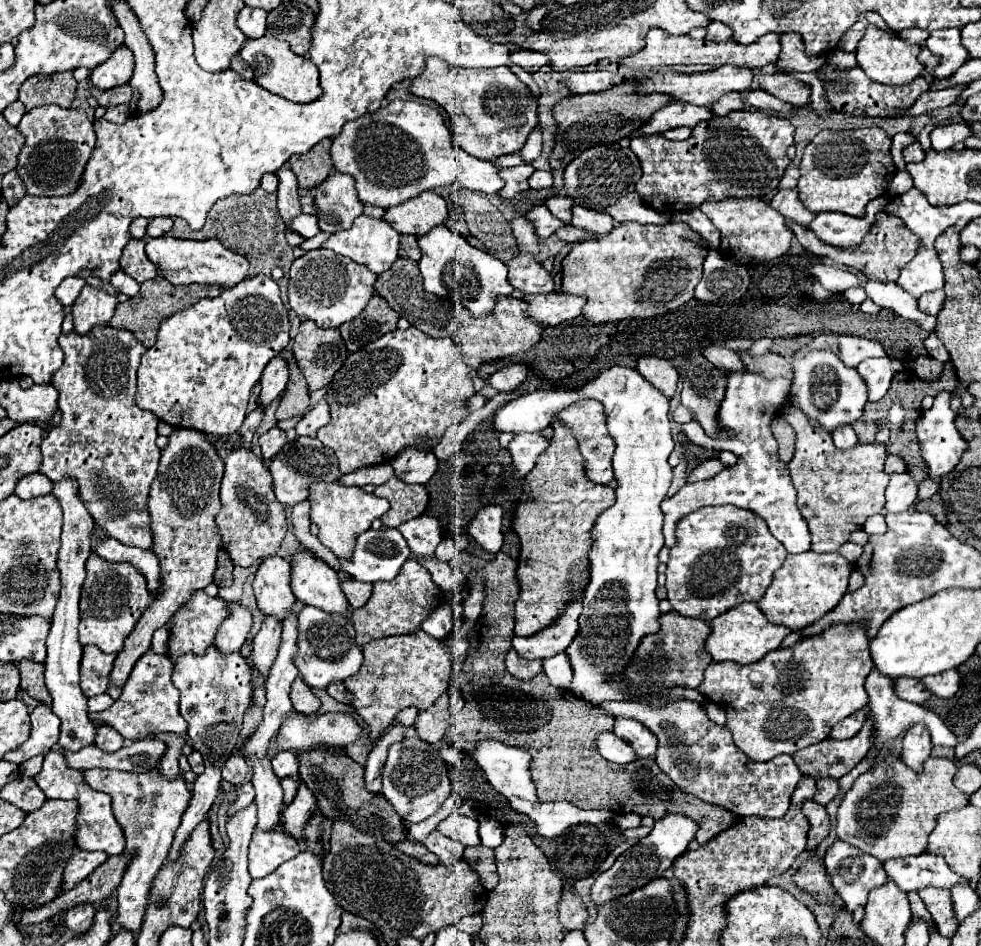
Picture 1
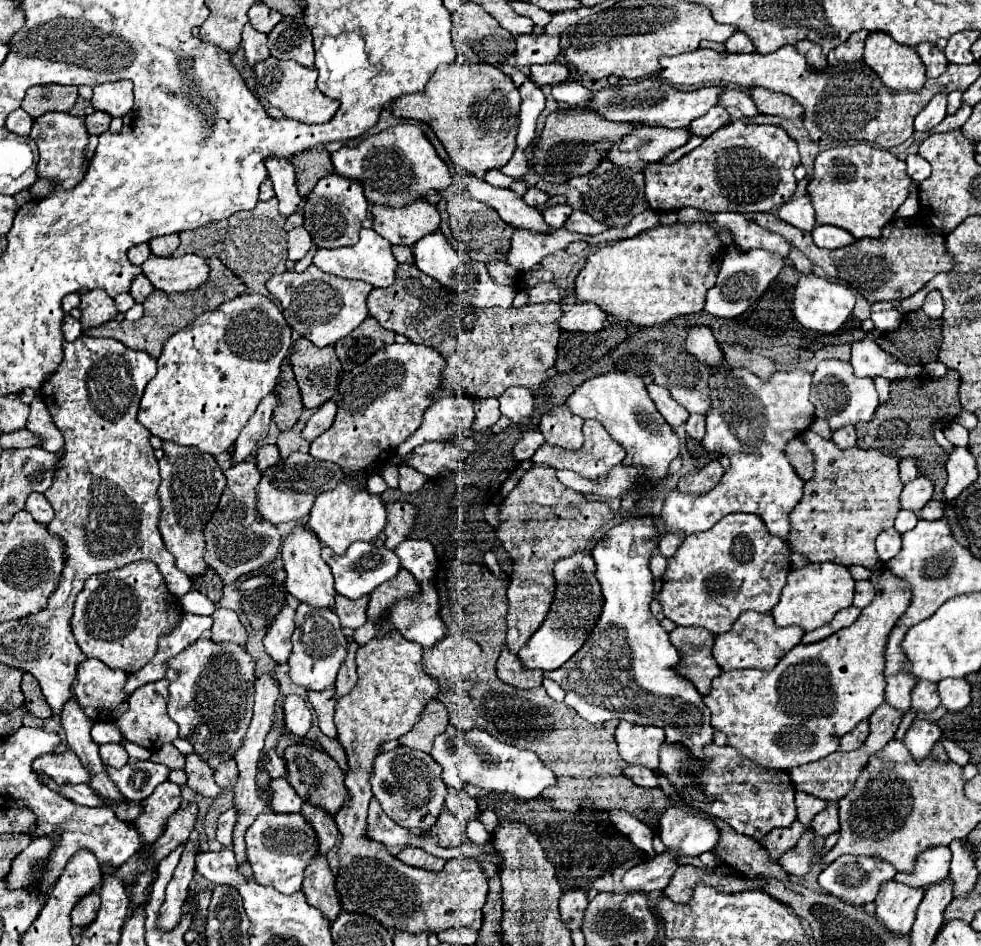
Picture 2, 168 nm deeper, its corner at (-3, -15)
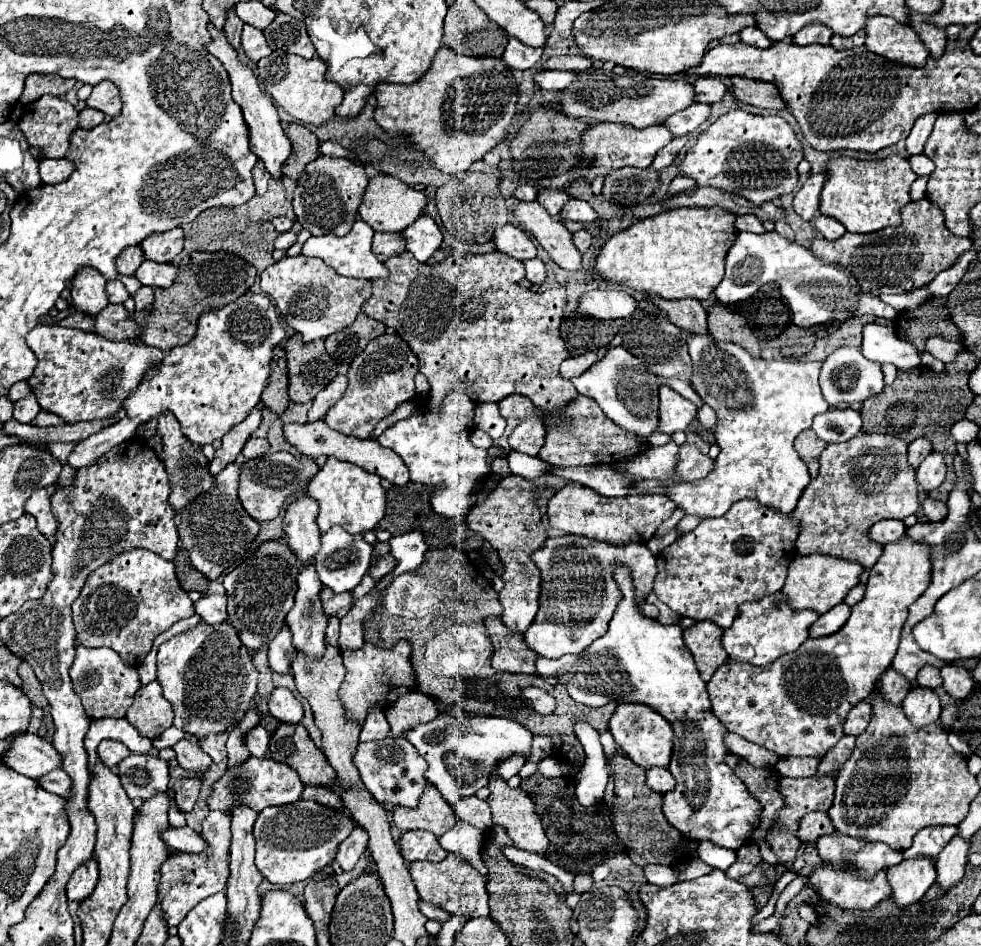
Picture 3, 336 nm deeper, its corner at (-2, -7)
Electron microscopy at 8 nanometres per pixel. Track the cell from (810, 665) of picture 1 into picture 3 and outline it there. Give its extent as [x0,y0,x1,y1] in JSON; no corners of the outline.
[707,538,931,758]

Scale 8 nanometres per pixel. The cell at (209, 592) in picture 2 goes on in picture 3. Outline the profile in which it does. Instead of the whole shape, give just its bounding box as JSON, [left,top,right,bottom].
[173,546,209,594]

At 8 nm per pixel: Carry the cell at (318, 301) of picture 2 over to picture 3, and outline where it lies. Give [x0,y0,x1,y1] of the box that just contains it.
[259,254,371,342]

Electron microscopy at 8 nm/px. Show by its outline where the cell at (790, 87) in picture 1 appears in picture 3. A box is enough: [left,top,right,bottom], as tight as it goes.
[731,78,787,108]

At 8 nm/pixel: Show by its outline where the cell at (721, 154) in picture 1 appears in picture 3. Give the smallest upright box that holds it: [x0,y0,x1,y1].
[677,110,801,204]

